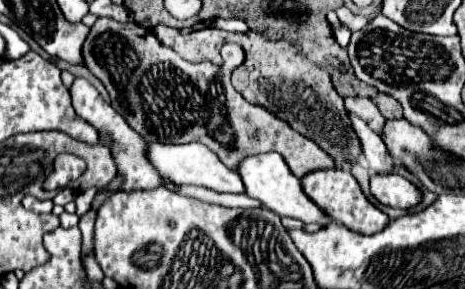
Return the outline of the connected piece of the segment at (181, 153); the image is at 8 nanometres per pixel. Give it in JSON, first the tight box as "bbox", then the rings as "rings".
{"bbox":[147,142,243,192],"rings":[[[147,142],[147,160],[155,166],[159,174],[177,182],[177,184],[197,184],[207,186],[215,192],[243,192],[243,182],[237,172],[229,170],[217,154],[213,154],[205,144],[161,144],[161,142]]]}

